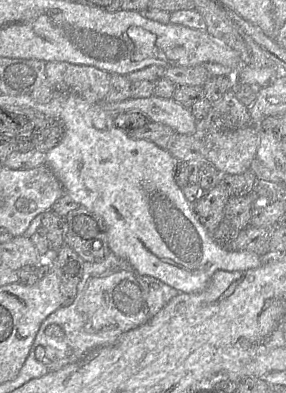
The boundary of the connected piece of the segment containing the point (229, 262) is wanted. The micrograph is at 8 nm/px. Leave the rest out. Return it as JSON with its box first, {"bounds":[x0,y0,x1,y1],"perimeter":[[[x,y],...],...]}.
{"bounds":[46,93,263,293],"perimeter":[[[62,93],[62,109],[58,119],[63,124],[64,136],[55,147],[46,152],[46,164],[60,181],[65,193],[79,206],[87,208],[103,219],[110,252],[128,261],[139,274],[154,277],[180,293],[200,293],[207,288],[212,275],[218,270],[229,272],[246,271],[258,268],[263,264],[263,258],[254,252],[229,250],[221,247],[212,239],[211,233],[203,226],[194,212],[193,204],[185,198],[182,188],[175,182],[174,166],[177,160],[168,150],[160,148],[151,141],[130,138],[125,131],[115,125],[114,115],[105,111],[100,103],[88,102],[76,93]]]}

